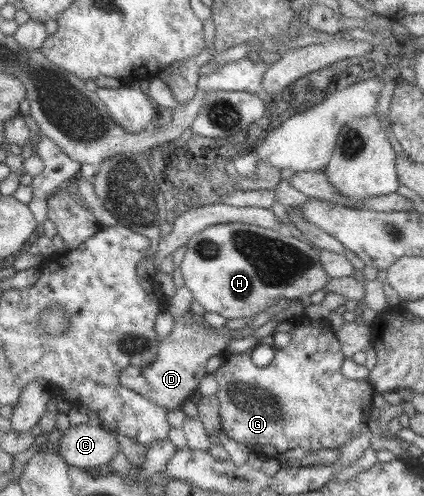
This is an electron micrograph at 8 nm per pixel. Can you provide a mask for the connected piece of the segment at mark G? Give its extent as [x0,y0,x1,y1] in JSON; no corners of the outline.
[210,313,374,458]

